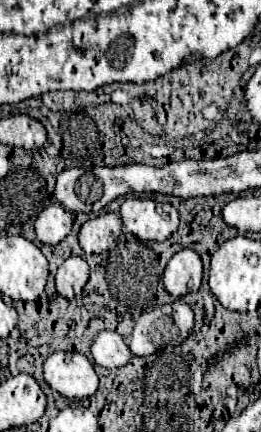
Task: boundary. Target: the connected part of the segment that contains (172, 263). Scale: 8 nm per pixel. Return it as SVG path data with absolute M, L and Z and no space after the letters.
M183 248L169 260L163 274L163 284L171 296L181 298L201 288L201 276L203 276L203 262L199 254L191 248Z

